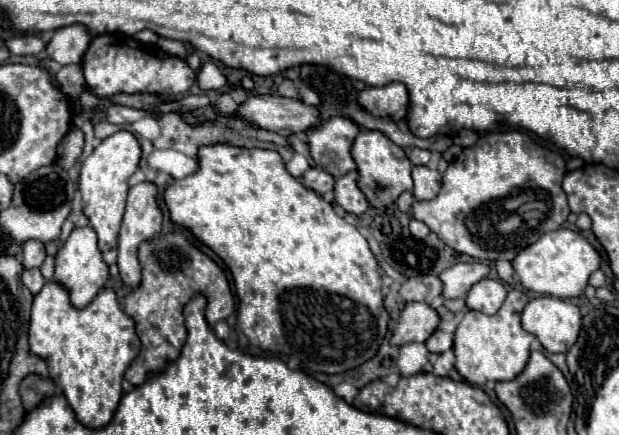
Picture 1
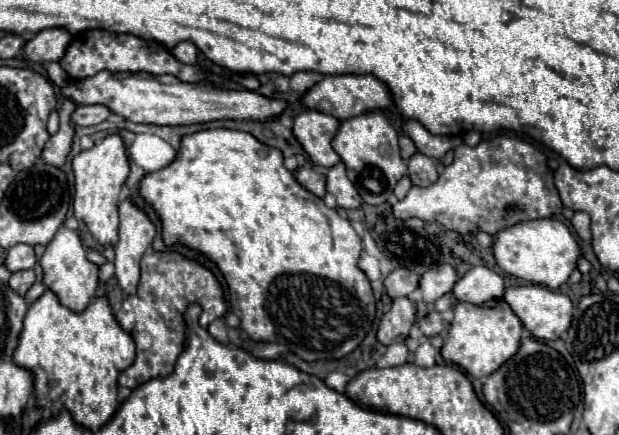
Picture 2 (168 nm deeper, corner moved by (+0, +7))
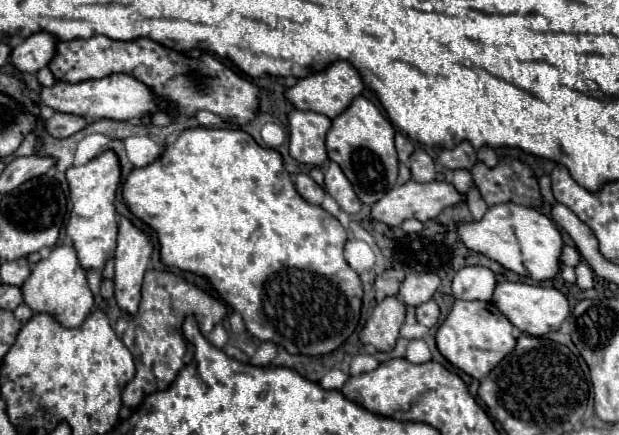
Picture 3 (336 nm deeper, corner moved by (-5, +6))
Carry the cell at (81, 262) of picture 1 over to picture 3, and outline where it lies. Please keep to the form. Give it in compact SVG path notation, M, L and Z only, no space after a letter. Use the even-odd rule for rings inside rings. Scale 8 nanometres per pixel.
M58 245L52 249L50 257L38 261L28 281L24 281L22 289L24 289L24 303L28 303L34 313L48 311L64 327L80 327L94 305L94 295L88 287L86 271L82 269L72 245Z

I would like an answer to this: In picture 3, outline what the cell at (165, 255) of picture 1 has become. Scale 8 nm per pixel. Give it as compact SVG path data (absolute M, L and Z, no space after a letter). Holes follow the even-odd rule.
M158 269L146 271L138 313L136 315L124 313L114 325L116 335L130 349L136 363L136 377L124 387L122 393L124 405L136 409L142 403L144 393L148 395L154 393L156 389L166 389L176 377L176 373L192 361L192 347L182 333L182 323L186 315L196 315L200 331L208 335L214 329L214 325L226 317L226 313L228 313L226 305L210 297L198 285L174 275L172 271Z

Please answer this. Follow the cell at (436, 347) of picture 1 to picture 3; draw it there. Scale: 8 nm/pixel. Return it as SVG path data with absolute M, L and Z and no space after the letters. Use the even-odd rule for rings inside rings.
M428 301L428 303L416 307L416 317L418 317L418 323L422 323L426 327L434 327L438 323L440 309L438 309L438 305L434 301Z

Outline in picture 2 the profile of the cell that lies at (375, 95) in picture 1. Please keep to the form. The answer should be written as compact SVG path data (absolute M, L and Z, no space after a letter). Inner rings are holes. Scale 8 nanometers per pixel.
M371 74L325 76L303 94L301 102L309 110L331 114L331 116L335 116L339 120L345 120L345 118L351 118L351 116L357 116L357 114L363 114L363 112L369 112L369 110L387 110L393 104L389 88Z

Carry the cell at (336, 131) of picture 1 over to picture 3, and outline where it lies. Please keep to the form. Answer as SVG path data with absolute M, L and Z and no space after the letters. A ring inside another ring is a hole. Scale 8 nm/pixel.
M294 109L288 115L290 129L290 155L306 165L324 165L328 163L326 153L326 133L332 121L326 115L314 111Z

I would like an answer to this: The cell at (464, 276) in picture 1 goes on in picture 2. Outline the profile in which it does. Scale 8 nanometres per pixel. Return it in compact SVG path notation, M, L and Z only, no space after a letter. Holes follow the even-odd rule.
M441 264L433 270L427 270L423 276L421 276L421 282L419 282L419 290L423 294L423 302L435 302L437 298L441 298L443 294L451 292L451 288L455 286L457 282L457 272L449 266L449 264Z

